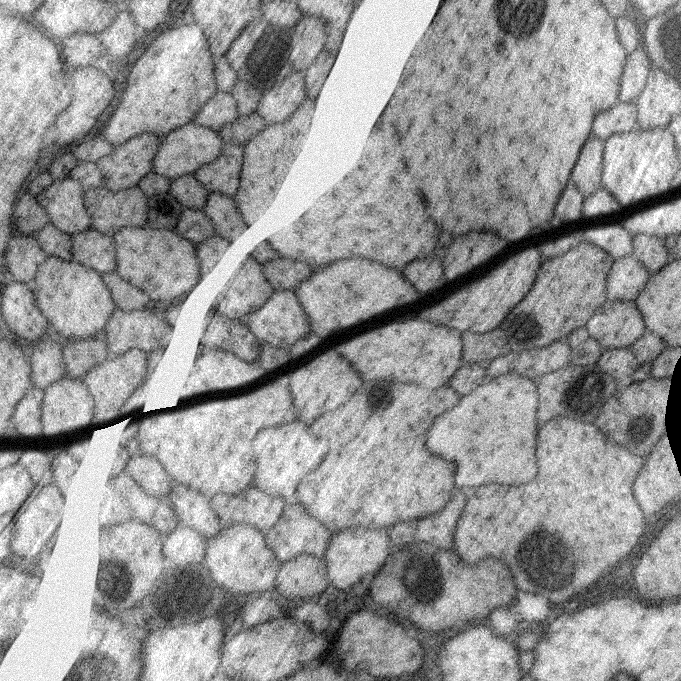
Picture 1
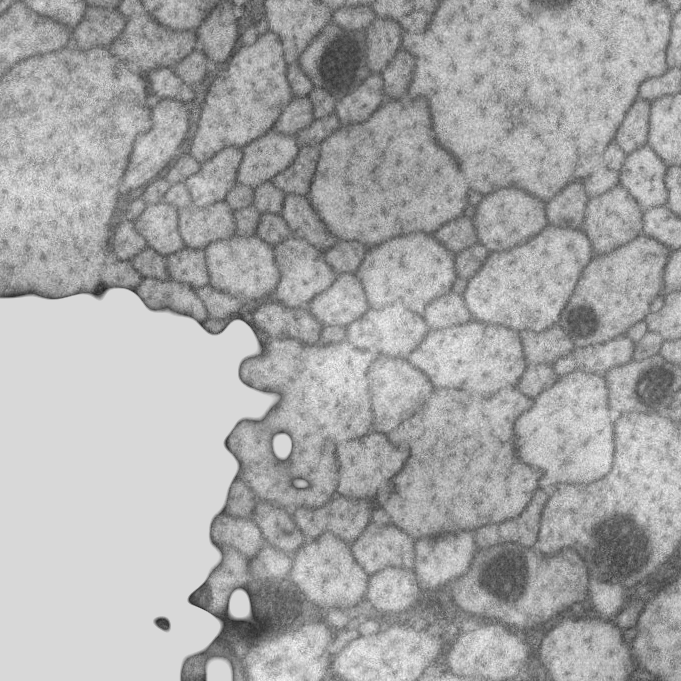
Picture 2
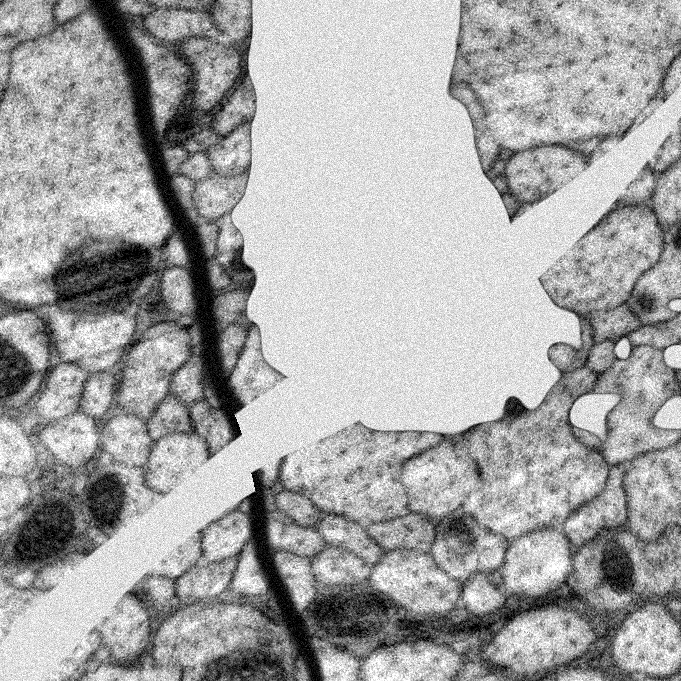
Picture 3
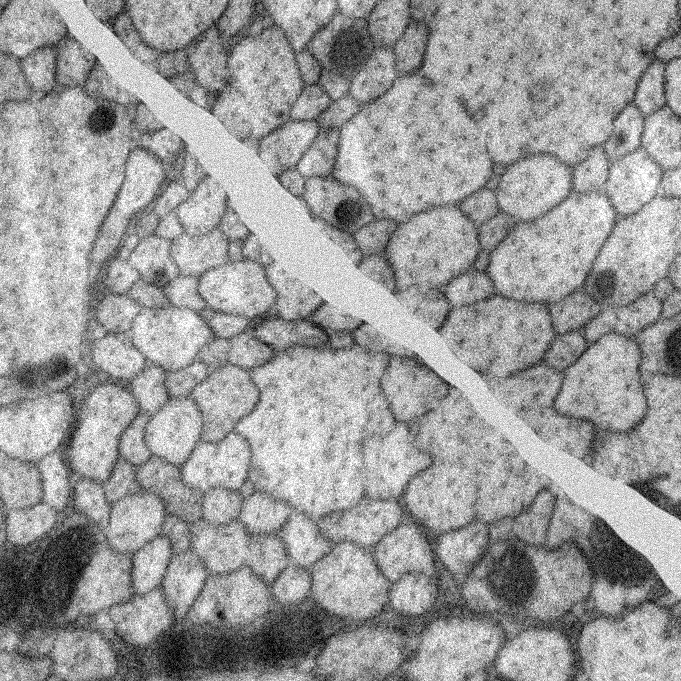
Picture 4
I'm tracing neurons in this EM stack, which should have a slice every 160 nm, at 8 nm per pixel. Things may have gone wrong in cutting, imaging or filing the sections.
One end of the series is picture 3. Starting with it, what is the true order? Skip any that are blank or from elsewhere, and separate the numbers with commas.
3, 1, 2, 4

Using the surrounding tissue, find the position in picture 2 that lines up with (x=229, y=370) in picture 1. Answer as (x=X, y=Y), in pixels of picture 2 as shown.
(x=289, y=358)

